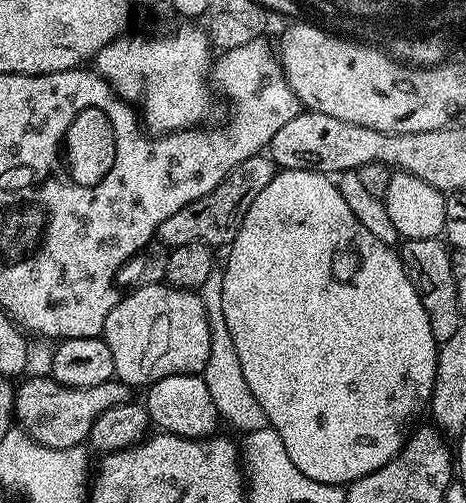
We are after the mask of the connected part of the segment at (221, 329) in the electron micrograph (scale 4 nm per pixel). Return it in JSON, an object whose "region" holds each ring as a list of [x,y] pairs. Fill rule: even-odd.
{"region":[[[214,270],[200,288],[202,304],[208,313],[210,322],[210,348],[206,368],[201,371],[204,382],[208,385],[208,393],[212,393],[212,401],[216,404],[218,418],[223,424],[235,427],[241,433],[249,433],[268,426],[266,414],[252,397],[252,389],[248,389],[248,381],[244,381],[244,369],[240,369],[240,357],[236,357],[236,345],[232,342],[232,333],[228,333],[228,325],[224,321],[224,301],[222,300],[222,273]]]}

